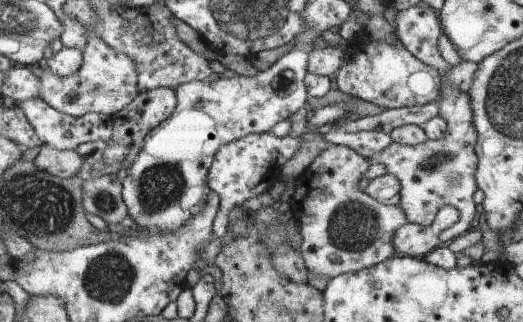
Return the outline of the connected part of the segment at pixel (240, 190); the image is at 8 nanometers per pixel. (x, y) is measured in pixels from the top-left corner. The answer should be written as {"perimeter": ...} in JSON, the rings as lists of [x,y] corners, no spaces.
{"perimeter":[[[270,132],[262,134],[249,134],[231,143],[226,143],[217,152],[216,161],[209,168],[209,189],[220,197],[220,210],[217,212],[216,221],[213,223],[214,239],[202,249],[201,258],[208,263],[215,264],[220,252],[220,239],[222,231],[226,233],[228,227],[228,213],[234,207],[242,206],[245,201],[257,197],[262,191],[268,192],[272,187],[272,165],[274,165],[274,177],[278,175],[280,167],[284,167],[286,161],[290,161],[296,151],[300,149],[300,136],[277,137]]]}

